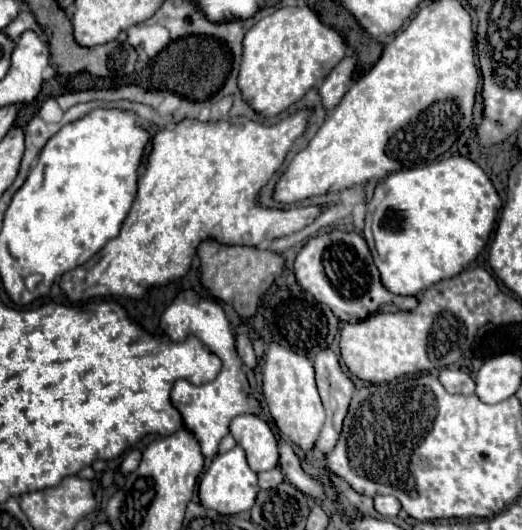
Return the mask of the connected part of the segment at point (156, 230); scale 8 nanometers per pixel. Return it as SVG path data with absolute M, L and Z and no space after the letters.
M301 110L281 120L275 126L263 126L259 122L247 120L243 116L209 122L203 124L199 120L181 120L173 130L159 130L151 142L151 154L147 158L147 166L143 176L139 178L137 198L121 226L119 236L109 240L105 248L95 254L83 266L63 274L61 290L73 304L81 304L89 298L109 298L123 296L139 300L153 286L167 286L177 278L185 276L191 266L191 258L197 252L197 246L203 240L217 240L219 244L235 246L257 246L263 240L275 240L281 236L289 236L303 226L307 226L317 214L319 208L289 208L289 210L271 210L261 208L255 198L257 192L269 182L269 178L279 170L285 160L293 140L297 140L305 132L305 124L311 116L311 110Z

